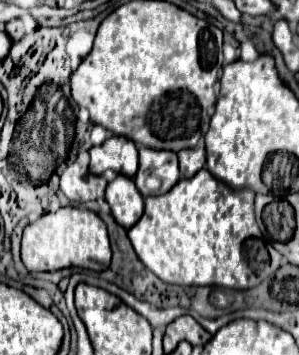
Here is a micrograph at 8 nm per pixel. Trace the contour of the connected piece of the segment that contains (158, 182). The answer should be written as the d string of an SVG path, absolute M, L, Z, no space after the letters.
M140 148L140 168L134 184L144 196L166 194L180 180L178 158L168 150Z

